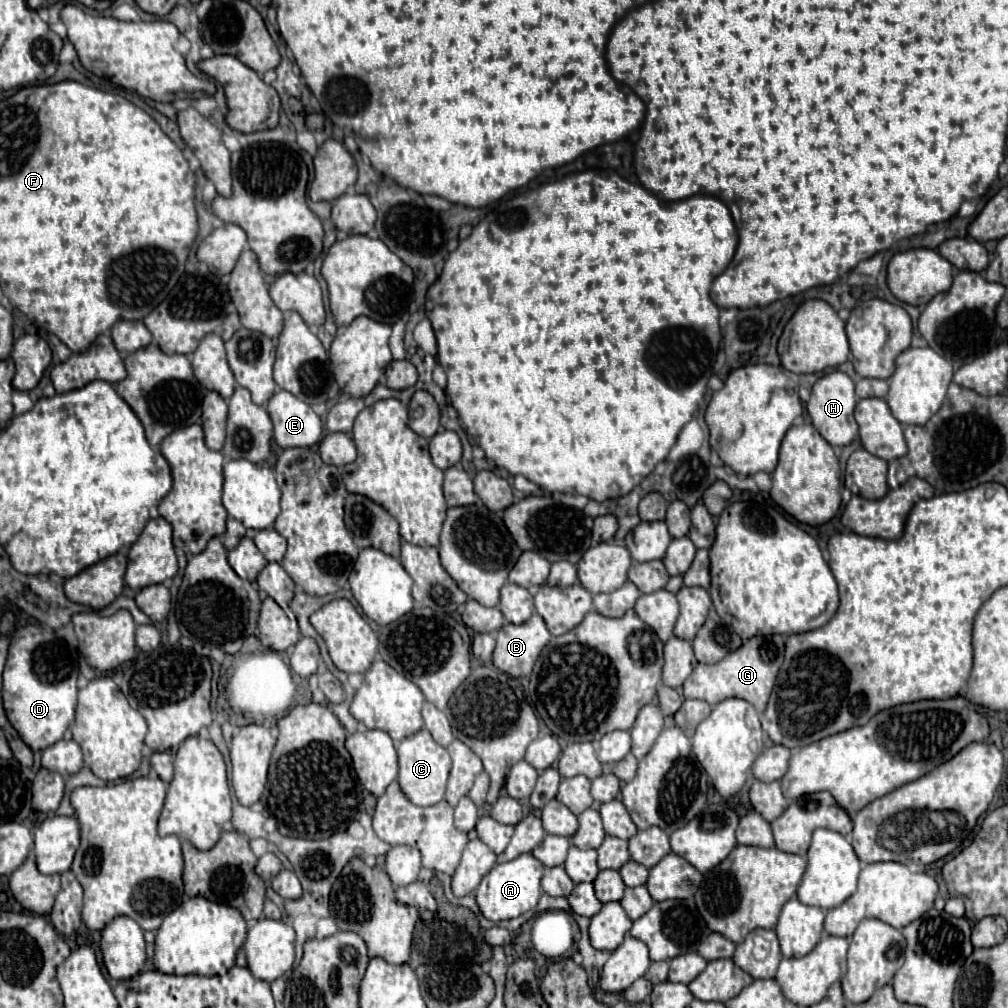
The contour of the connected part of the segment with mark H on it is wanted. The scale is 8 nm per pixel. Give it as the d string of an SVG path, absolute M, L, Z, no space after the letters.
M830 372L824 374L814 386L812 396L808 402L808 414L816 426L816 430L822 434L824 440L832 446L846 446L858 436L858 424L854 420L854 406L856 406L856 394L854 394L854 382L844 372Z

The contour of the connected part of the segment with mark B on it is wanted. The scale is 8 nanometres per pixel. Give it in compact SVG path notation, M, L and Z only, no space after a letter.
M532 614L528 622L518 626L504 624L496 632L494 666L514 678L530 676L534 662L548 640L550 632L544 620L540 620L540 614Z

